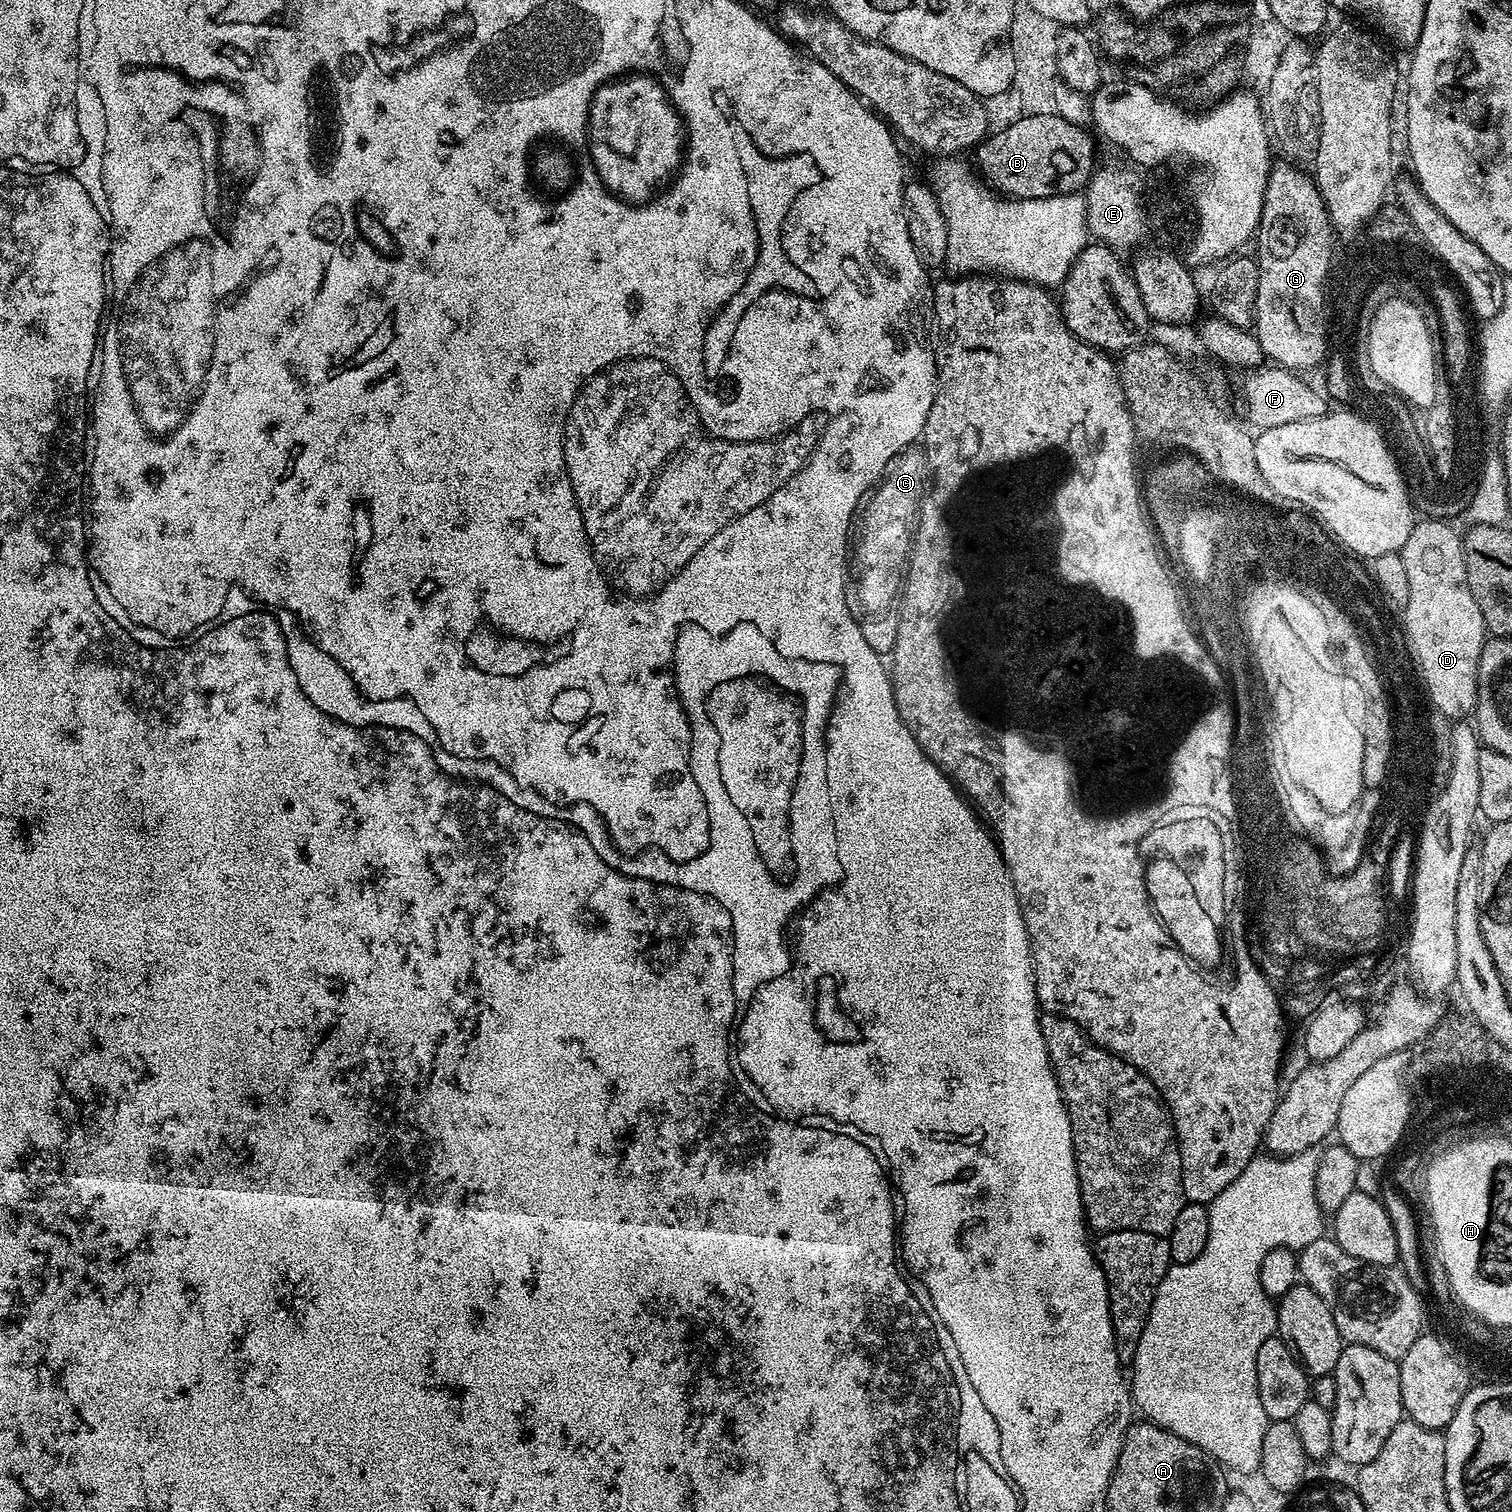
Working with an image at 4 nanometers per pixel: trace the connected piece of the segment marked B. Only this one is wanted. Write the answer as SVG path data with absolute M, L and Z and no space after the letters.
M1034 114L1026 116L1006 126L1000 131L993 131L991 135L975 145L975 171L981 180L993 192L1014 200L1037 200L1051 196L1072 196L1083 189L1092 179L1092 173L1097 167L1096 144L1092 141L1093 133L1087 127L1066 122L1066 118L1055 114Z

